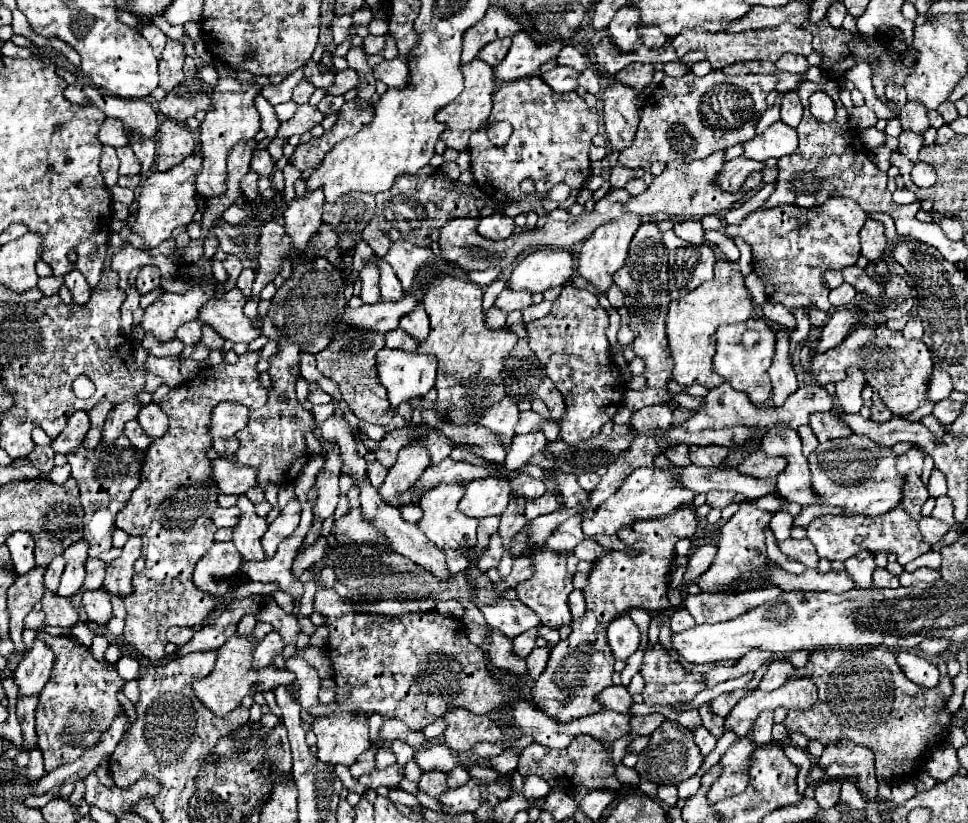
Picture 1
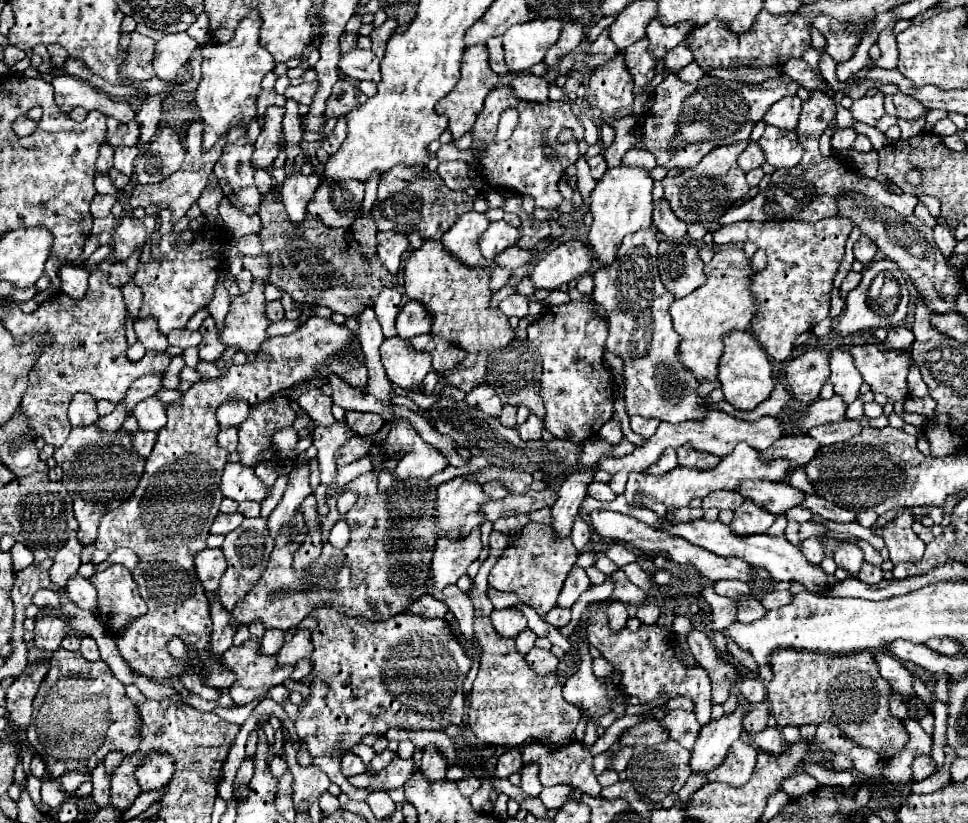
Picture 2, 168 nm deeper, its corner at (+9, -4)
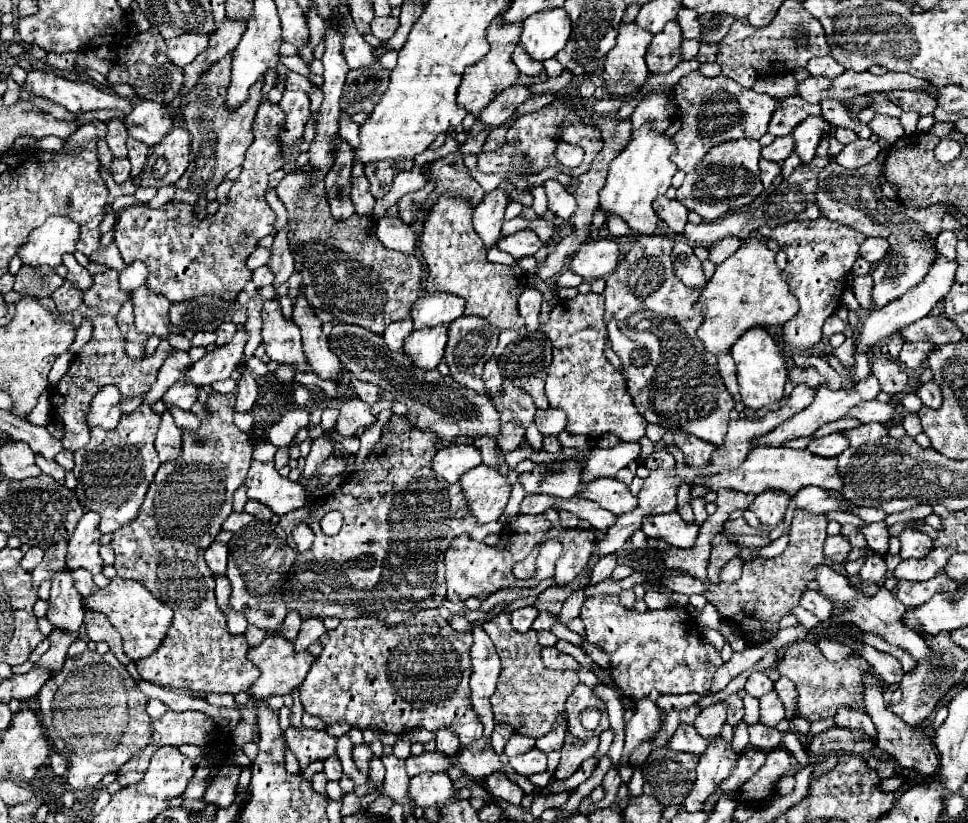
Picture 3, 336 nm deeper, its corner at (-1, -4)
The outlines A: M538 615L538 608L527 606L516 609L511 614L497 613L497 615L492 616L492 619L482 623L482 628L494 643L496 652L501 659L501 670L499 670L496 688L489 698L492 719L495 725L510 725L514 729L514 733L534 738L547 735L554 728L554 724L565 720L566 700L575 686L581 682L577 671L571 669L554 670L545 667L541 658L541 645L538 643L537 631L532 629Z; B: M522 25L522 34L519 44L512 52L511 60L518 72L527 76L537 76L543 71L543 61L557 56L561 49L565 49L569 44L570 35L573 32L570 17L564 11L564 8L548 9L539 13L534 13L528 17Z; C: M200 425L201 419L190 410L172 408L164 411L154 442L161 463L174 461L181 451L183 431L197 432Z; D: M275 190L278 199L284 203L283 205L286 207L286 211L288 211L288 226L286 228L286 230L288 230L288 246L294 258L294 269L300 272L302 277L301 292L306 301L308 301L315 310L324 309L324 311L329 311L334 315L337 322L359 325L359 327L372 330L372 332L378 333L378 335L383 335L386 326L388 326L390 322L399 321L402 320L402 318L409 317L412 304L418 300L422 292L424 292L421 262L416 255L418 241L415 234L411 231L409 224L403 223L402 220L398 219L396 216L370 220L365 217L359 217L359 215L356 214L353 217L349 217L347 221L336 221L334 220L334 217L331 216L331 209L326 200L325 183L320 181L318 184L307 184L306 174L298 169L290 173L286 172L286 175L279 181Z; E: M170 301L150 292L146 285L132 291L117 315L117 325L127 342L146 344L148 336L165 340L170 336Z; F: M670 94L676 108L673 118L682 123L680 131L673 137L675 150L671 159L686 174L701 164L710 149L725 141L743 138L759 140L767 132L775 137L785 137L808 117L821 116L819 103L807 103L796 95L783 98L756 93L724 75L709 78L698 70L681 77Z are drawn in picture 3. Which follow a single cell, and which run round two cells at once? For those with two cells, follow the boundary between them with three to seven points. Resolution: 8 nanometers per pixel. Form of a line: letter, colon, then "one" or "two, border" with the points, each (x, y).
A: two, border (510, 614), (509, 619), (513, 628), (519, 632), (531, 629)
B: two, border (519, 44), (529, 56), (541, 62)
C: two, border (169, 410), (168, 412), (173, 417), (174, 423), (182, 432)
D: two, border (377, 220), (374, 226), (375, 235), (386, 247), (406, 255), (415, 254)
E: two, border (131, 298), (134, 326), (147, 336)
F: two, border (783, 98), (770, 117), (767, 131)

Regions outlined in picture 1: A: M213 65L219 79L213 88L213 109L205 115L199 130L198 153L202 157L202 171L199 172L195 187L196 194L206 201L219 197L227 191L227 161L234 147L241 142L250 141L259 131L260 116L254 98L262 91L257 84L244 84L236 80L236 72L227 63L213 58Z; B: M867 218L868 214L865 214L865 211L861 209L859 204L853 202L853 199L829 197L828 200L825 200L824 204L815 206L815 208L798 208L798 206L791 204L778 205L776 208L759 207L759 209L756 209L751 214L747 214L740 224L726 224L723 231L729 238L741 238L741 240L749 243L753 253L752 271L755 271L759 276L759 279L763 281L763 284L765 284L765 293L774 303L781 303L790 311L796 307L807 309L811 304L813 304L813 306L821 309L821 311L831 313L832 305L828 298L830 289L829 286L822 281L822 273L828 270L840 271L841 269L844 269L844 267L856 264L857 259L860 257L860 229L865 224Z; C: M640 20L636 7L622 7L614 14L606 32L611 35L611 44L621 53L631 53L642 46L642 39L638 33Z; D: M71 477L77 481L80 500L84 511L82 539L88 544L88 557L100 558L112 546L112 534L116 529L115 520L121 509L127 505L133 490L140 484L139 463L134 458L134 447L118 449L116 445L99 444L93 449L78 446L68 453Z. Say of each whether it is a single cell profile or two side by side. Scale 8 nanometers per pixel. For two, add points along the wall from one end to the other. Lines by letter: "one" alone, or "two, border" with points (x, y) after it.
A: one
B: one
C: one
D: one

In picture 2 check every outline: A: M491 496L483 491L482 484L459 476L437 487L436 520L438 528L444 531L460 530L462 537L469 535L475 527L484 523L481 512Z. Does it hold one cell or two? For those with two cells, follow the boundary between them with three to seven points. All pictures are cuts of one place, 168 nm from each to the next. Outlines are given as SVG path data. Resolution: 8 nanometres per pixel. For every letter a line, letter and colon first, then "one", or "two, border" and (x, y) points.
A: one

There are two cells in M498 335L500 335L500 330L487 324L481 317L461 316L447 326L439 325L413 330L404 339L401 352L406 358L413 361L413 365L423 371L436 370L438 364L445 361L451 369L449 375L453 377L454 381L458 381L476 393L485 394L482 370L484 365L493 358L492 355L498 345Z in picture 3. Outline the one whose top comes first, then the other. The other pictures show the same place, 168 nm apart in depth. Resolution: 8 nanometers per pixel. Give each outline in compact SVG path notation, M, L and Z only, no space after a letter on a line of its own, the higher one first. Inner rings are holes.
M461 316L447 325L447 344L443 361L450 367L449 375L454 381L458 381L476 393L485 394L482 370L484 365L493 358L492 355L498 345L498 335L500 335L500 330L477 316Z
M447 326L413 330L403 341L401 352L423 371L436 370L443 361L447 344Z

